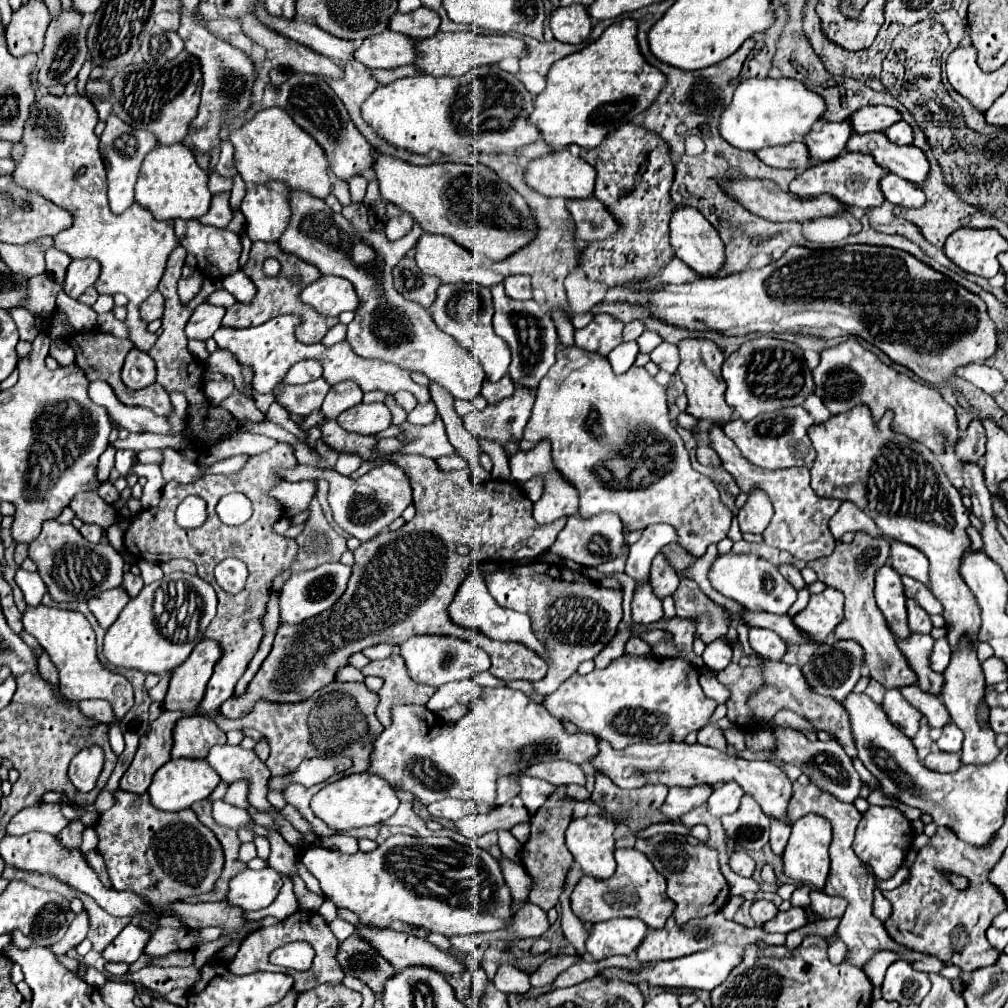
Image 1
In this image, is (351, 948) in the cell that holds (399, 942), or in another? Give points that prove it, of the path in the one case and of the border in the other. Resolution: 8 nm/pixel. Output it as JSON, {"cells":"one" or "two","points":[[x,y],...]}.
{"cells":"two","points":[[356,934],[363,936],[397,970]]}

